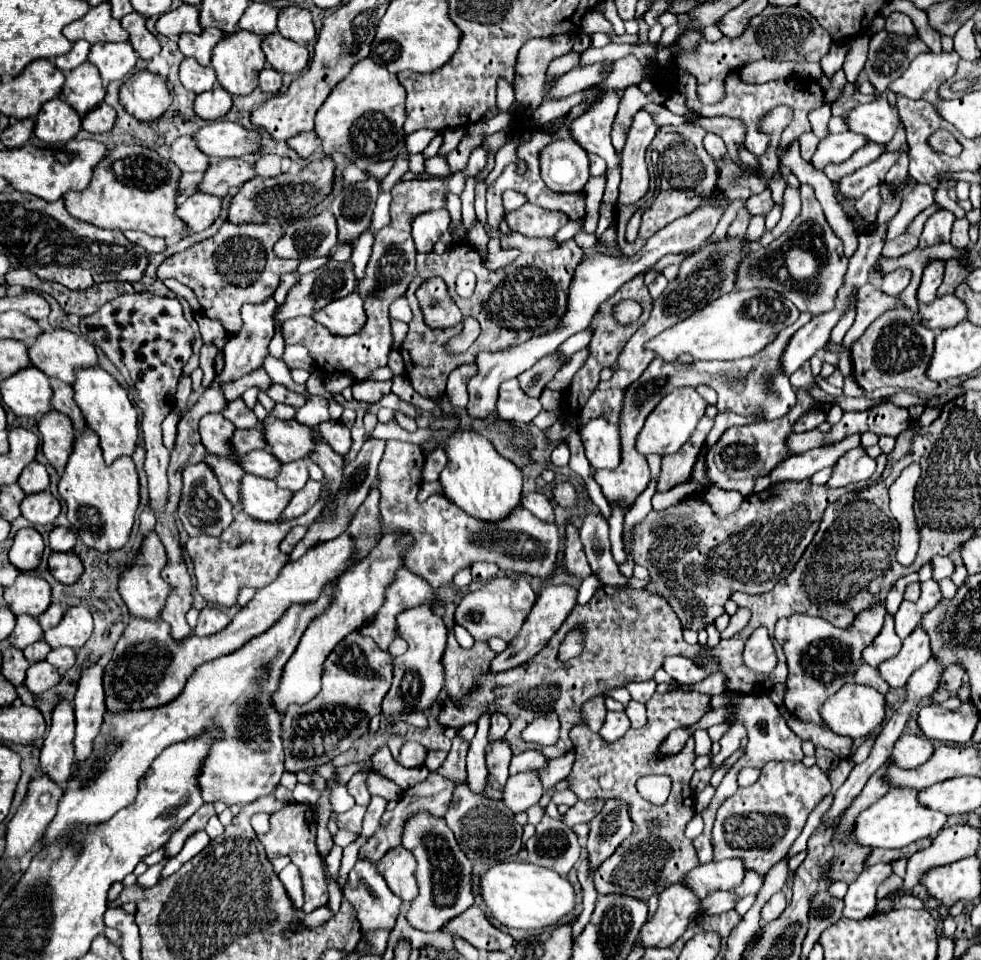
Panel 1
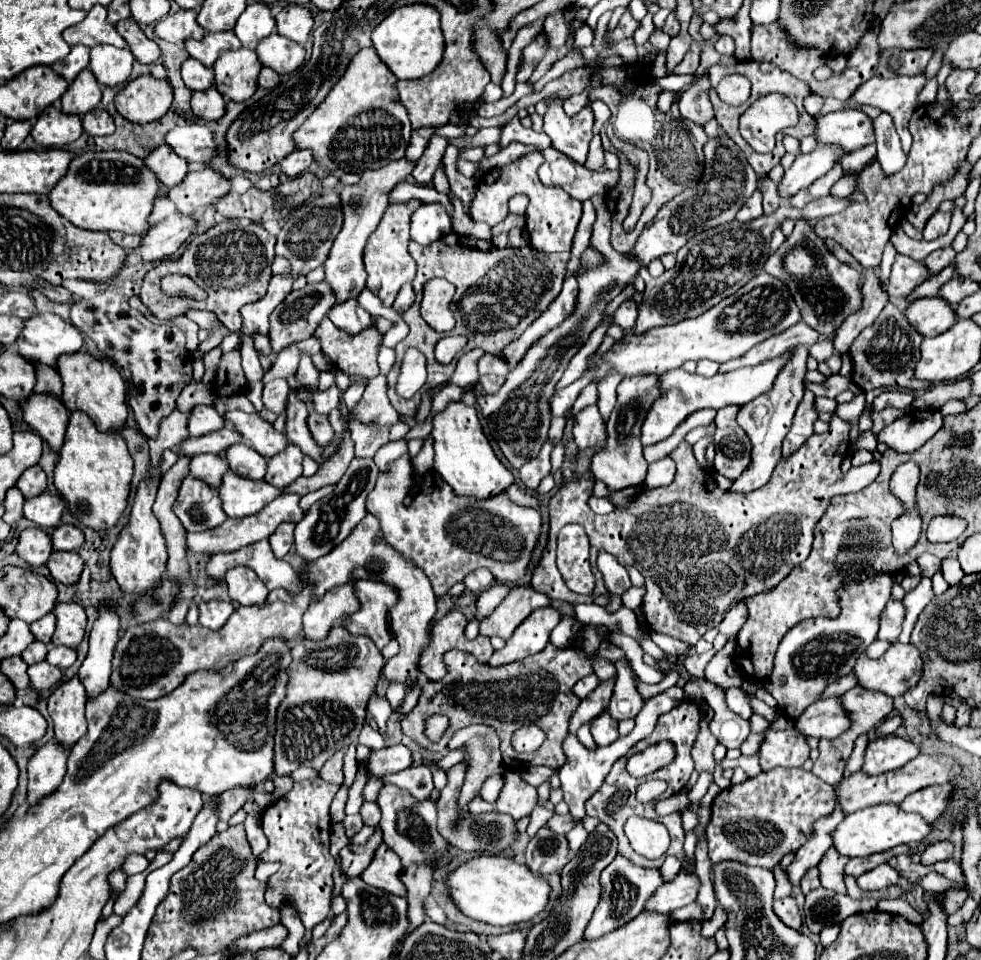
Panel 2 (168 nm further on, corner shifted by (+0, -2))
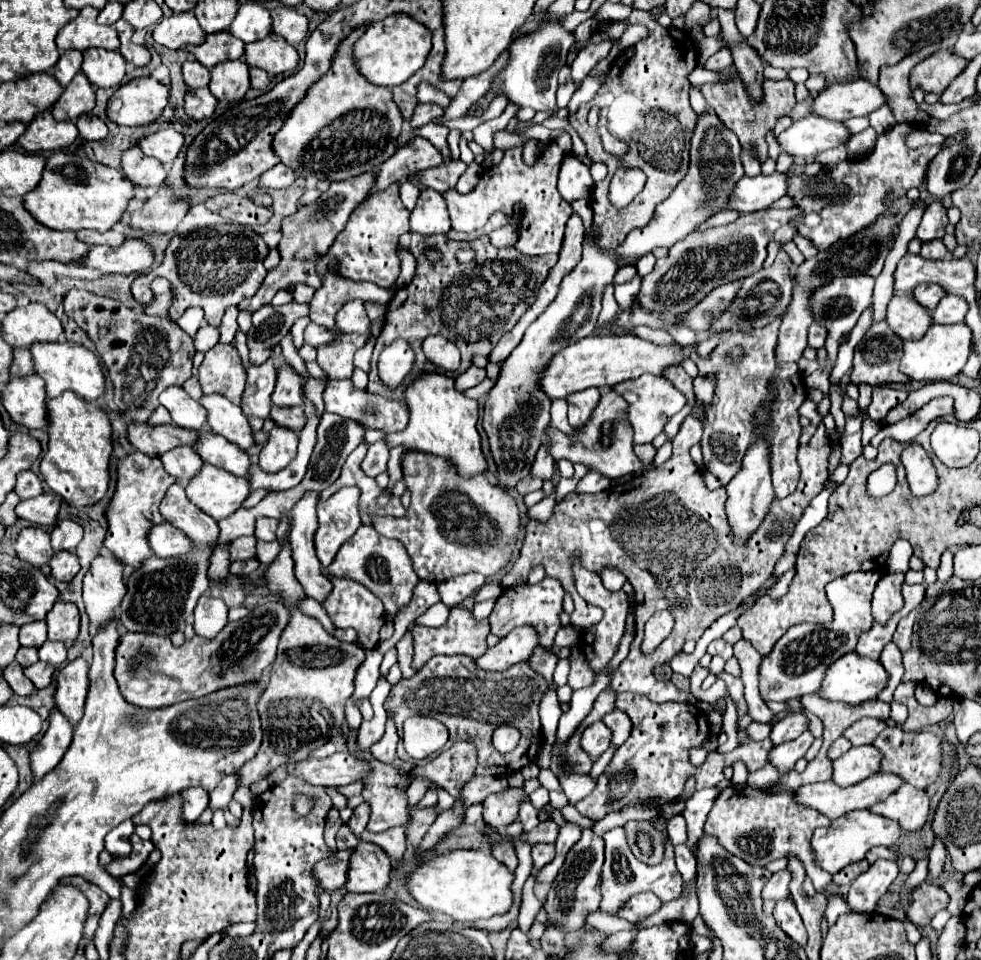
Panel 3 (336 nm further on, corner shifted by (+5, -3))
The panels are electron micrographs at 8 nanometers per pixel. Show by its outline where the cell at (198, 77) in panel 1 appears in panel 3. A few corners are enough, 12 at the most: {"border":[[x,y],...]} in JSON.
{"border":[[195,59],[183,63],[183,77],[191,89],[209,85],[209,69]]}

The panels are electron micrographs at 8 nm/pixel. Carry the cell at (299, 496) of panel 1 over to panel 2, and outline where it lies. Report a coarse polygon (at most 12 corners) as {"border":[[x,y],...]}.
{"border":[[282,494],[250,518],[188,532],[186,548],[212,556],[268,538],[298,524],[296,494]]}

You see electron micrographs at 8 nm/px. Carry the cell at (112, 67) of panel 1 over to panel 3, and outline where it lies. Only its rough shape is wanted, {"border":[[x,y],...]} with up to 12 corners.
{"border":[[83,51],[83,73],[95,87],[117,87],[125,77],[119,51]]}

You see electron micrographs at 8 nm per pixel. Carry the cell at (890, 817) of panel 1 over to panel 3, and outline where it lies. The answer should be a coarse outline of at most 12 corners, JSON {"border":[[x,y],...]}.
{"border":[[851,811],[813,833],[817,865],[833,875],[875,845],[893,847],[897,821]]}

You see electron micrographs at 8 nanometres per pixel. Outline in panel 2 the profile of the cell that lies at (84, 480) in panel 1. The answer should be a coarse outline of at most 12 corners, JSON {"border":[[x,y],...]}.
{"border":[[70,412],[54,486],[72,516],[112,528],[134,464],[120,434]]}

